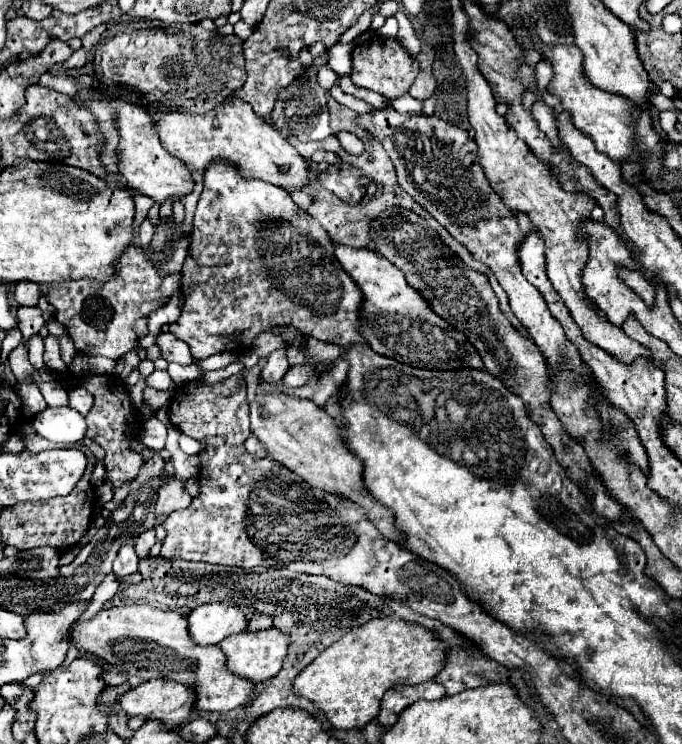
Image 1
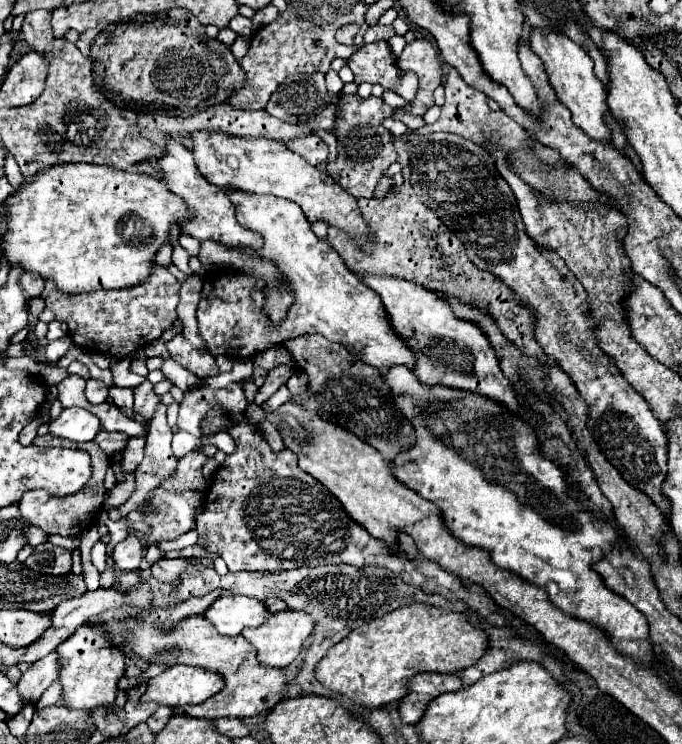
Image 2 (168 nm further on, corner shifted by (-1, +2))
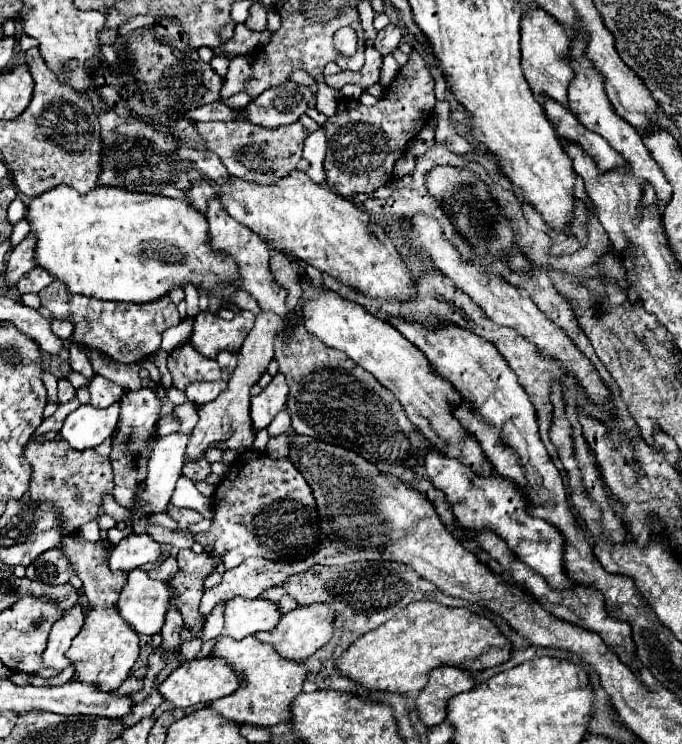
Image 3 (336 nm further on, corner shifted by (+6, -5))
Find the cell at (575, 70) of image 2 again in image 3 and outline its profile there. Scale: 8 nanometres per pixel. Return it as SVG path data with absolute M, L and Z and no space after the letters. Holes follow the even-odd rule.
M527 8L523 20L521 20L521 66L525 72L525 78L533 90L535 96L545 94L559 104L567 106L567 88L573 80L573 70L563 58L569 50L569 34L567 30L543 8Z

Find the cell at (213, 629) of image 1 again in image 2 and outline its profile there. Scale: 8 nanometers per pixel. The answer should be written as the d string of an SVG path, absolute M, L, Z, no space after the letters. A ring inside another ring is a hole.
M224 595L218 597L204 613L204 619L208 619L214 629L220 635L240 635L244 627L258 627L266 621L266 607L264 603L242 597L242 595Z

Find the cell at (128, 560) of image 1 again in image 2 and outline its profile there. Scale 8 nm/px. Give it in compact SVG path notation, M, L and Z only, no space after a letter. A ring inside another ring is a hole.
M128 535L122 543L116 545L112 559L120 571L136 571L144 557L144 545L136 535Z

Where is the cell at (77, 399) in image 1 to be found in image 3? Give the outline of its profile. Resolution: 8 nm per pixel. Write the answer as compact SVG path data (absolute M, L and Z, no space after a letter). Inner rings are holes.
M95 376L89 384L89 392L91 392L91 404L95 408L107 408L107 406L119 402L125 390L103 376Z

